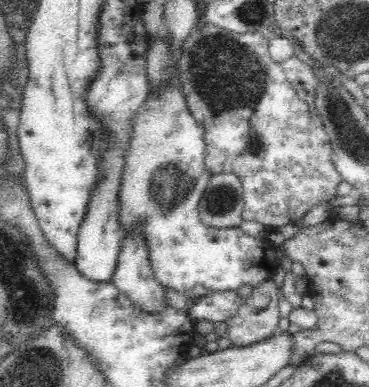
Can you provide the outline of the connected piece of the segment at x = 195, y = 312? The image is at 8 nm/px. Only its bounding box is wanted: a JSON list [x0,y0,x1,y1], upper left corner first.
[189,291,244,323]

